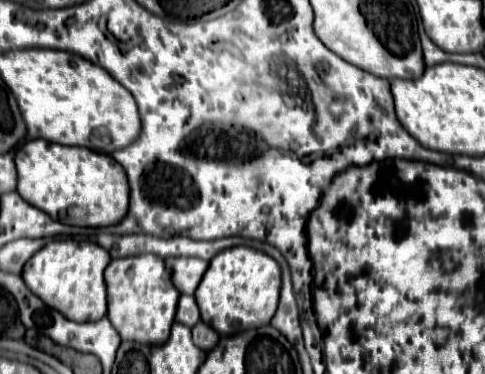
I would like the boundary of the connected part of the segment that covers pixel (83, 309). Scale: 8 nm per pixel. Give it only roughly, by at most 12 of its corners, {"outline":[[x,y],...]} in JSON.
{"outline":[[53,240],[23,268],[29,290],[77,322],[107,314],[95,242]]}

